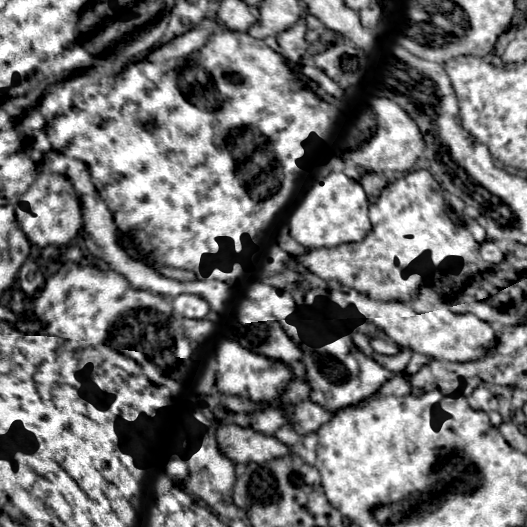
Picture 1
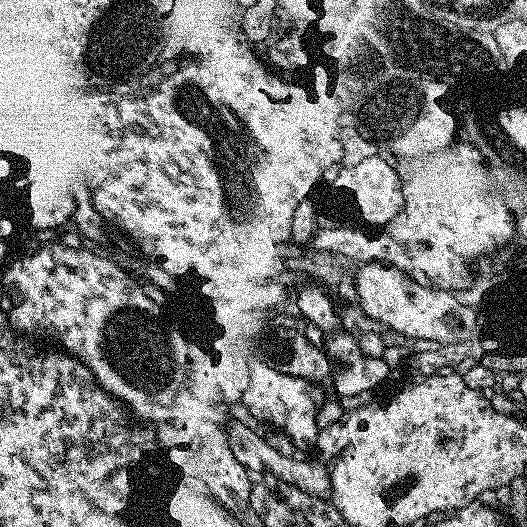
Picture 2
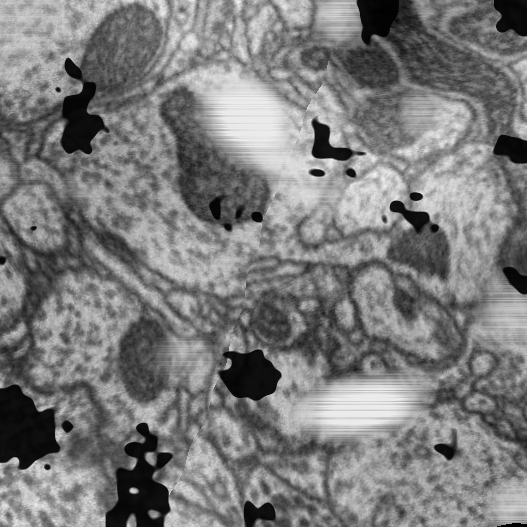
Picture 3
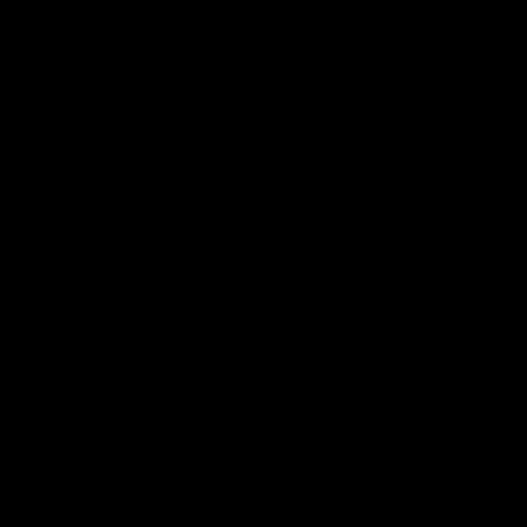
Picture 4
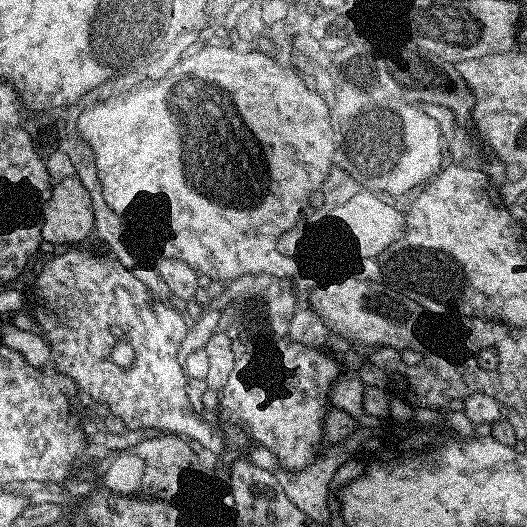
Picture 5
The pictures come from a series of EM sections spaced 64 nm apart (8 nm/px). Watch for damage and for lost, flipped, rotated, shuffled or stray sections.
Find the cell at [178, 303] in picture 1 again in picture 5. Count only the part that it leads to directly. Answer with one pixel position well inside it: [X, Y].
[184, 282]

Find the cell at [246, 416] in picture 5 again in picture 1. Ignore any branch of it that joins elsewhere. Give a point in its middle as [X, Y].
[241, 372]

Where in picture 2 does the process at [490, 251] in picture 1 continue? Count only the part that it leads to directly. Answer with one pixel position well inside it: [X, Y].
[526, 226]

